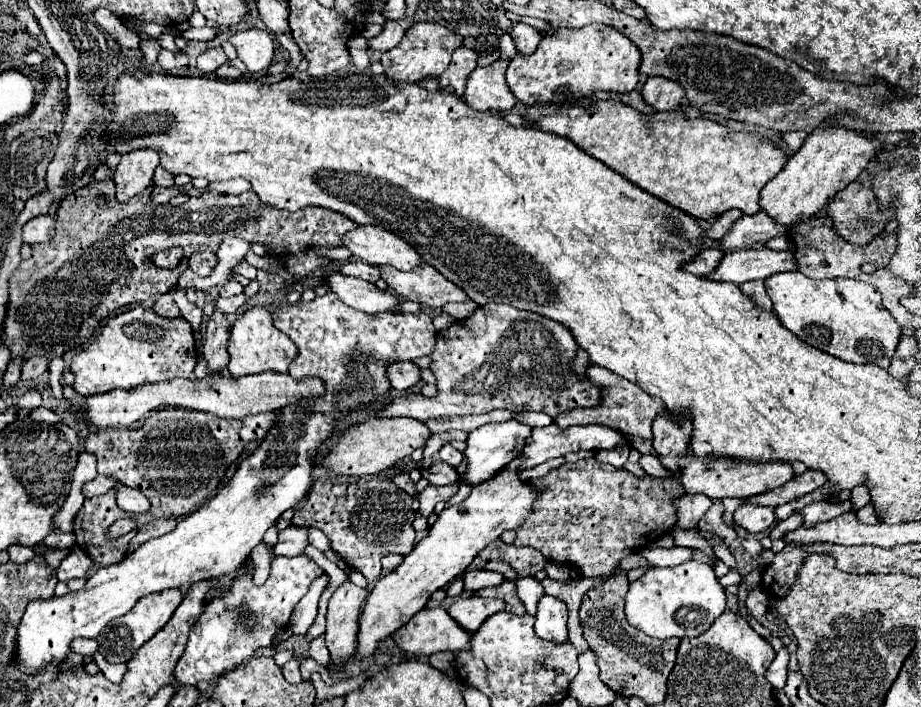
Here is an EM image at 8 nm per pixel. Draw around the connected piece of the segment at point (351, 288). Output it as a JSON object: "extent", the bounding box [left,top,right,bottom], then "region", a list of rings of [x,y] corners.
{"extent":[326,272,398,314],"region":[[[332,272],[326,278],[326,286],[338,294],[338,298],[362,312],[368,314],[378,314],[378,312],[396,312],[398,308],[398,298],[390,292],[380,290],[376,284],[360,280],[360,278],[350,278],[340,272]]]}

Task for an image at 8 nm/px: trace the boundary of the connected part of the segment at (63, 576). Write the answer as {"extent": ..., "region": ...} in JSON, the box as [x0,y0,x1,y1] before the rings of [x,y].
{"extent":[56,546,92,582],"region":[[[72,546],[70,554],[62,560],[62,564],[56,570],[58,580],[68,582],[70,578],[80,578],[88,574],[88,568],[92,566],[92,560],[88,558],[88,554],[80,548],[80,546]]]}

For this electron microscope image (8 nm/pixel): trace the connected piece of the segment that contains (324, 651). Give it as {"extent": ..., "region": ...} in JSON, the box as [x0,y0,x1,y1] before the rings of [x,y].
{"extent":[310,634,328,666],"region":[[[320,634],[318,638],[314,638],[314,640],[310,642],[310,656],[312,656],[318,664],[322,664],[322,666],[328,664],[328,646],[326,646],[326,642],[324,642],[324,634]]]}

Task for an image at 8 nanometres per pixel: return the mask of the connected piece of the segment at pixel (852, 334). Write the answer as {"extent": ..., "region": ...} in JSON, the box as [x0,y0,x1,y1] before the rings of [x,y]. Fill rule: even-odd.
{"extent":[764,272,902,368],"region":[[[780,272],[768,276],[764,286],[782,326],[804,342],[846,362],[870,362],[882,368],[890,366],[892,354],[900,342],[902,326],[884,308],[882,296],[874,286],[850,278],[812,280],[802,272]]]}

